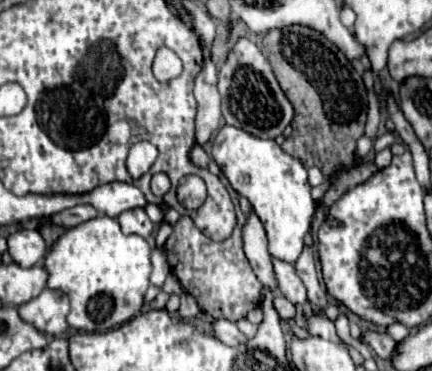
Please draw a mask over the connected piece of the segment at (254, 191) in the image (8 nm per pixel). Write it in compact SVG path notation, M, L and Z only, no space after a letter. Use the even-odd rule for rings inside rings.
M223 126L213 140L213 160L223 170L231 186L249 198L255 214L263 222L269 238L269 254L293 264L305 246L305 234L311 230L315 202L309 194L307 170L303 164L281 150L275 140L255 138L239 128Z

